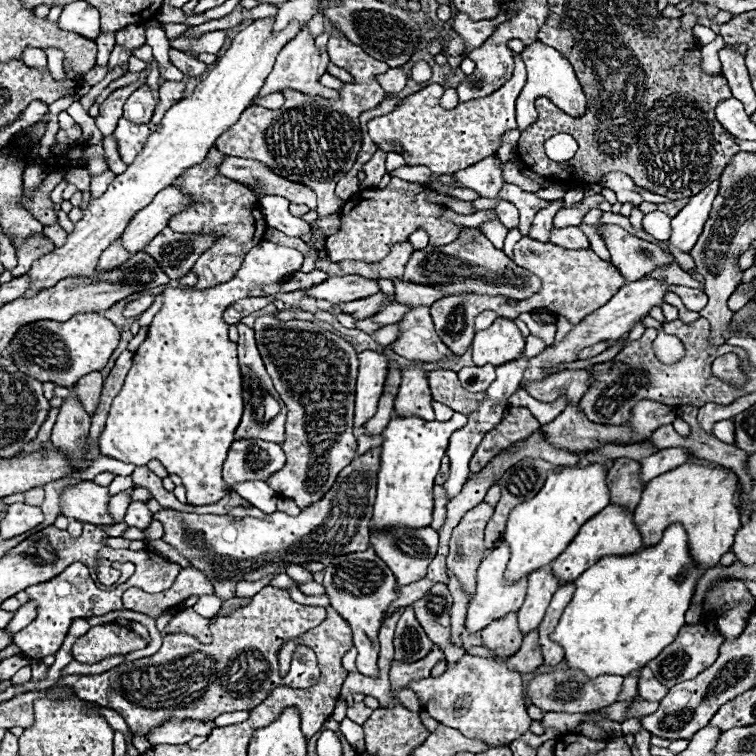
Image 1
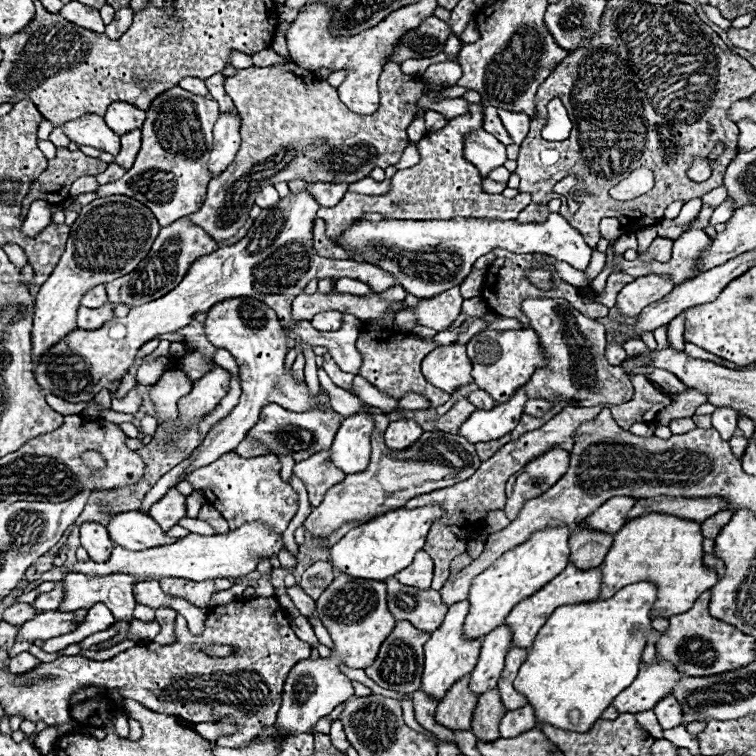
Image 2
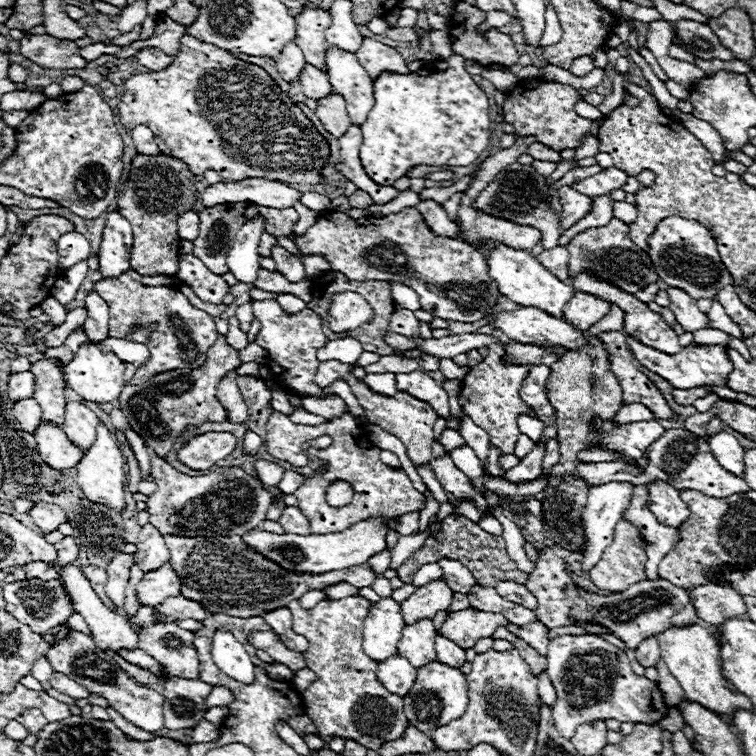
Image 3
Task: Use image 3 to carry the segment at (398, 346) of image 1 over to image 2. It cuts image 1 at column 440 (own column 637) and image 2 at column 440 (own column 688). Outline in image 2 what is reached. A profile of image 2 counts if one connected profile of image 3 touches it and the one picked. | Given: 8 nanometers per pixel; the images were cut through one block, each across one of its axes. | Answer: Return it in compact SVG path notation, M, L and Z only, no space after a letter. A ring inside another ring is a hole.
M438 346L436 350L432 350L424 360L422 360L422 374L426 376L426 380L430 384L434 384L436 388L452 394L456 388L472 384L472 362L466 356L466 346Z

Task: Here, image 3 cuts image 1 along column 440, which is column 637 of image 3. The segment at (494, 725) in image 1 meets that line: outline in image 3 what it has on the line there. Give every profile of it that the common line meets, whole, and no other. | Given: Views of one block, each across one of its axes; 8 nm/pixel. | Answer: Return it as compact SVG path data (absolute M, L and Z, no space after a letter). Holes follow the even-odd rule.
M560 636L550 640L546 658L548 678L556 690L556 704L550 706L552 720L564 738L572 738L576 728L588 722L614 718L618 722L656 724L668 712L656 682L638 676L632 670L626 652L600 636Z

